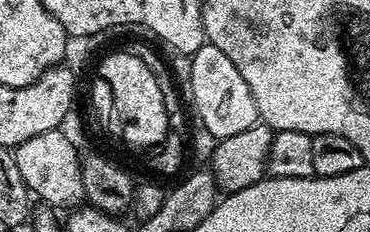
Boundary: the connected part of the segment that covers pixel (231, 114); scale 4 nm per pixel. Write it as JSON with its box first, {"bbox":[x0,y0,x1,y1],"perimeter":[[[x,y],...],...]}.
{"bbox":[190,44,258,140],"perimeter":[[[205,44],[190,57],[192,59],[190,101],[196,105],[196,114],[200,117],[197,118],[199,125],[205,126],[218,140],[226,136],[235,136],[237,132],[243,132],[244,129],[257,125],[258,115],[254,96],[246,84],[246,80],[242,80],[242,72],[238,72],[238,68],[234,68],[230,56],[226,56],[226,52],[222,52],[222,48]]]}

